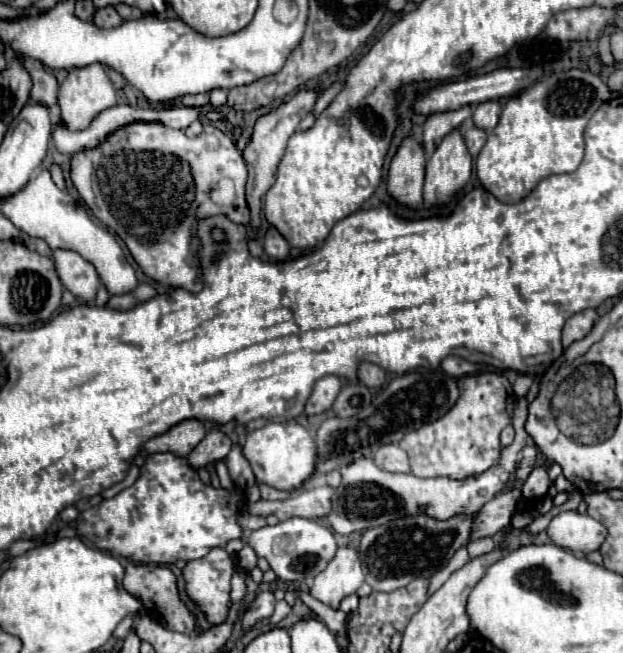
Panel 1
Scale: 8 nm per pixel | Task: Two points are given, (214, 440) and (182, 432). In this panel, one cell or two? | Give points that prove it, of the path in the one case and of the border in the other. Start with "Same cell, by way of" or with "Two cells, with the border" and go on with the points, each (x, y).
Two cells, with the border (187, 457), (202, 441), (202, 438), (205, 437), (208, 428)

